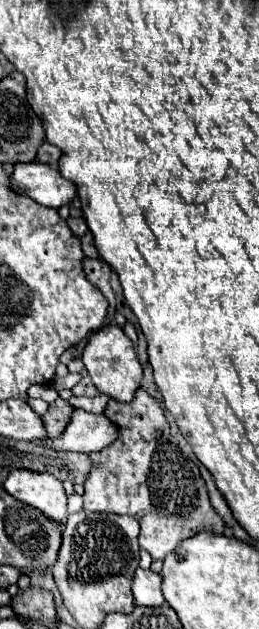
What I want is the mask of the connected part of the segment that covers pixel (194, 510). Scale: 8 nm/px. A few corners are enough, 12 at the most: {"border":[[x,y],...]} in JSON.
{"border":[[146,390],[104,414],[84,512],[136,516],[164,560],[222,534],[200,470]]}

